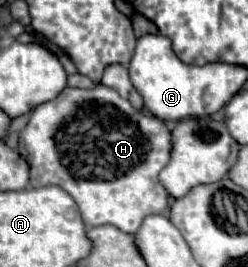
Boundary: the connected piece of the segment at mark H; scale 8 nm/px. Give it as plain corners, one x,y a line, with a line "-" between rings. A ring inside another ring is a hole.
97,83
93,89
65,87
55,99
35,107
29,123
19,133
19,153
29,165
29,187
57,185
79,205
87,227
115,225
125,233
137,231
145,215
163,213
169,195
159,183
159,171
169,163
169,129
163,121
131,107
111,87

